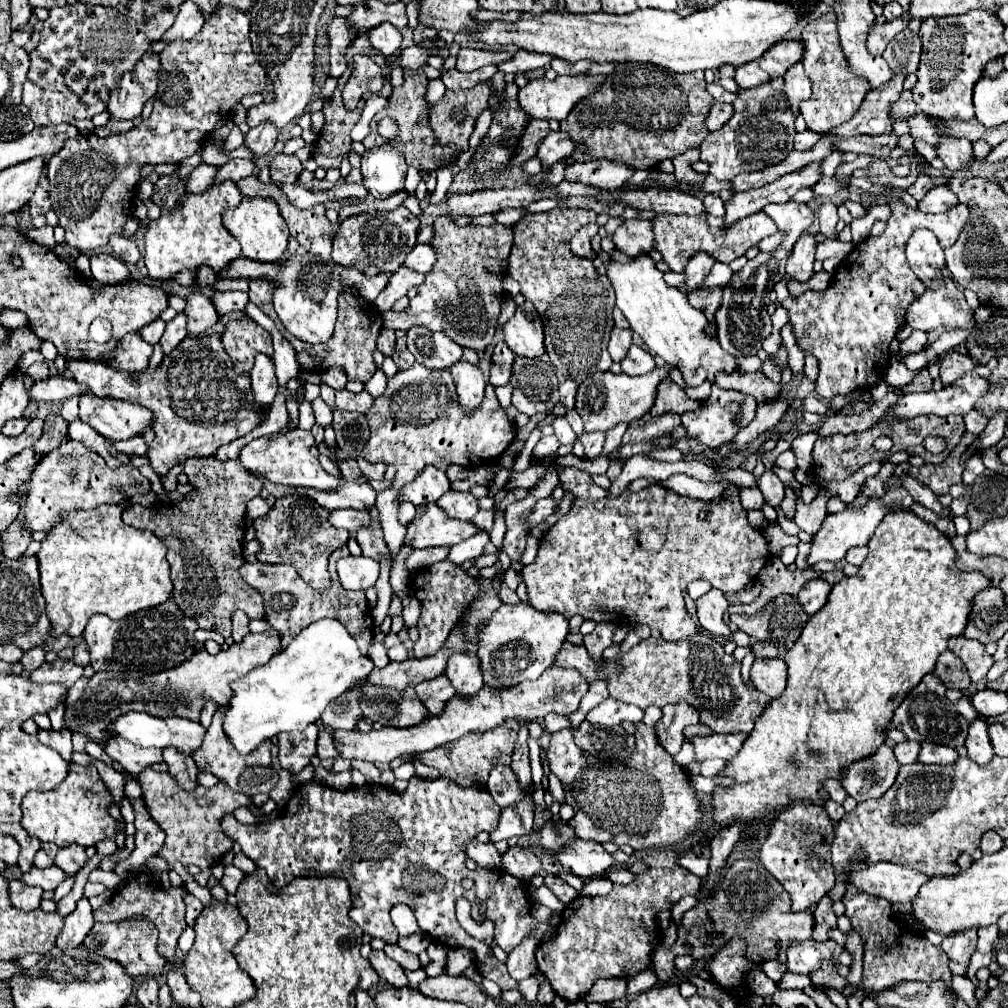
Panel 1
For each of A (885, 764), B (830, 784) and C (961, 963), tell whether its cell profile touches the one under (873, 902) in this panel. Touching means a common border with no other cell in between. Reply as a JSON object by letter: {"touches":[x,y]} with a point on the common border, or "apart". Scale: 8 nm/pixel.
{"A":"apart","B":"apart","C":{"touches":[947,959]}}

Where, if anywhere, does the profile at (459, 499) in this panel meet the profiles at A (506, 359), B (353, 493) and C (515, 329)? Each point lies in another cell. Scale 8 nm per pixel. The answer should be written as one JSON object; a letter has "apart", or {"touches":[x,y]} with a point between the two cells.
{"A":"apart","B":"apart","C":"apart"}

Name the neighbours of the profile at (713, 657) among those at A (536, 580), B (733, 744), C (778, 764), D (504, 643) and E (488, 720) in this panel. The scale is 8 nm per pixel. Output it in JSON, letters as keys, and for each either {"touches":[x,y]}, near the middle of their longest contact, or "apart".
{"A":{"touches":[679,639]},"B":{"touches":[731,734]},"C":{"touches":[759,716]},"D":{"touches":[557,652]},"E":{"touches":[573,668]}}

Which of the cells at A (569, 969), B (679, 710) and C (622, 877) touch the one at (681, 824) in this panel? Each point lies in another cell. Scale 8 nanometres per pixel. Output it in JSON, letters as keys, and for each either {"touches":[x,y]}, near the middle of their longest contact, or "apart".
{"A":{"touches":[659,849]},"B":{"touches":[662,743]},"C":"apart"}

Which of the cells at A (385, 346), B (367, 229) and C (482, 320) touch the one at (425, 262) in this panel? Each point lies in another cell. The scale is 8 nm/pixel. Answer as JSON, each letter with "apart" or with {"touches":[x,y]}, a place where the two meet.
{"A":"apart","B":{"touches":[407,254]},"C":{"touches":[435,258]}}

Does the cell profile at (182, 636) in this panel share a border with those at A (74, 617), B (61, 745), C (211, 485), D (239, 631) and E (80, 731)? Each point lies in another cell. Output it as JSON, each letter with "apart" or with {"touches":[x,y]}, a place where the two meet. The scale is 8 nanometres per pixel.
{"A":{"touches":[122,617]},"B":"apart","C":{"touches":[183,612]},"D":"apart","E":{"touches":[145,673]}}

